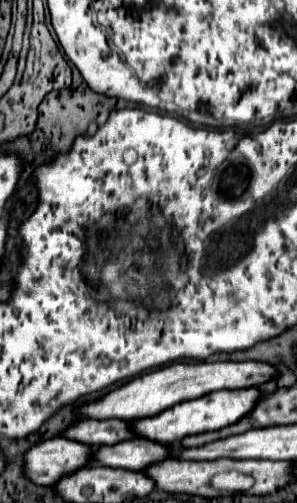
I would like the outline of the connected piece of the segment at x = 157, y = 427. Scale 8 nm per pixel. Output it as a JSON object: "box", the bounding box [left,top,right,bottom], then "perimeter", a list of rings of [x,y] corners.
{"box":[132,387,264,445],"perimeter":[[[258,387],[236,389],[236,391],[214,391],[204,397],[178,403],[156,417],[134,421],[132,429],[136,429],[136,435],[140,435],[140,437],[146,437],[146,439],[152,439],[152,441],[158,441],[164,445],[172,445],[188,435],[196,435],[196,433],[204,433],[204,431],[218,431],[222,427],[238,423],[242,417],[246,417],[256,407],[256,403],[262,397],[264,397],[264,393]]]}

